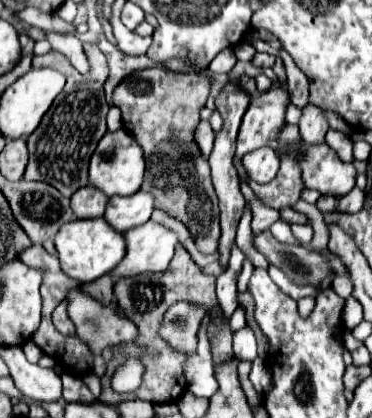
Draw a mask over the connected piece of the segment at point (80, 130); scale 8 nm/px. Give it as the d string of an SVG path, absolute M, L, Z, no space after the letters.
M85 43L84 51L90 65L87 76L79 74L73 68L73 64L55 50L51 50L49 54L35 55L32 59L34 68L51 67L63 72L67 76L67 84L65 84L63 94L55 98L51 116L45 116L41 124L37 126L37 130L27 138L29 164L27 164L27 172L23 178L47 182L59 188L59 192L63 192L63 196L67 198L75 190L89 184L89 178L87 178L89 158L93 150L97 148L97 142L107 132L105 116L107 116L109 104L103 94L103 85L109 73L107 61L104 54L95 45Z

